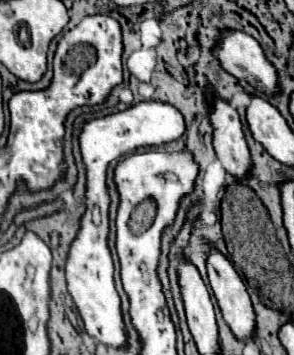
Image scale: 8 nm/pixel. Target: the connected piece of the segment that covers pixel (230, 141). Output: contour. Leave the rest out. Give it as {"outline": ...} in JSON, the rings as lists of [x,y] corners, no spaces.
{"outline":[[[216,100],[210,120],[214,126],[214,150],[224,170],[238,180],[248,178],[252,158],[238,112],[230,104]]]}

